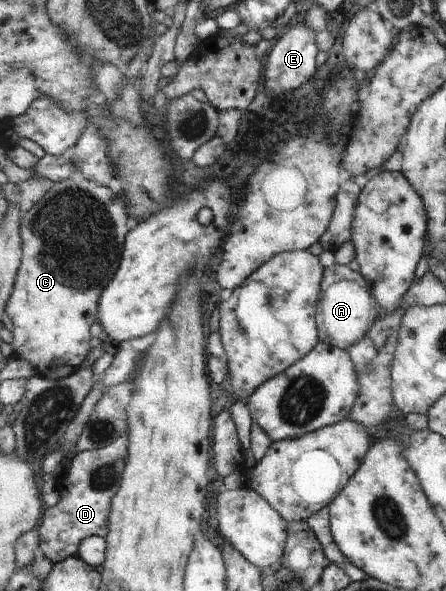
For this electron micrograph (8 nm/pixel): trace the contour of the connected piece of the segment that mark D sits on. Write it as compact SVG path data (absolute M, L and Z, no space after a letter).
M122 434L115 442L109 446L84 451L76 454L72 459L71 466L67 468L67 474L60 474L65 486L62 486L62 498L54 508L45 508L41 516L40 524L36 530L39 537L39 545L48 561L60 563L69 557L77 557L78 548L81 543L90 536L97 535L106 537L109 534L109 515L112 498L118 493L121 486L122 474L126 467L128 455L129 437Z

